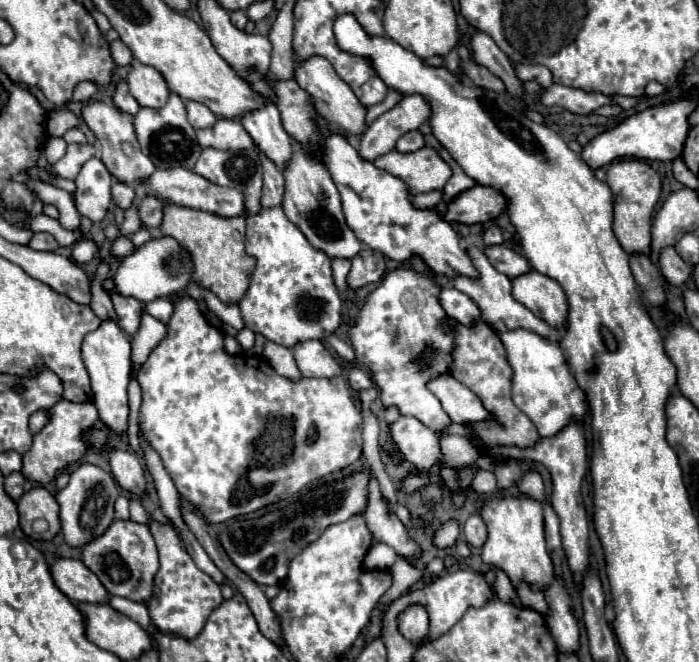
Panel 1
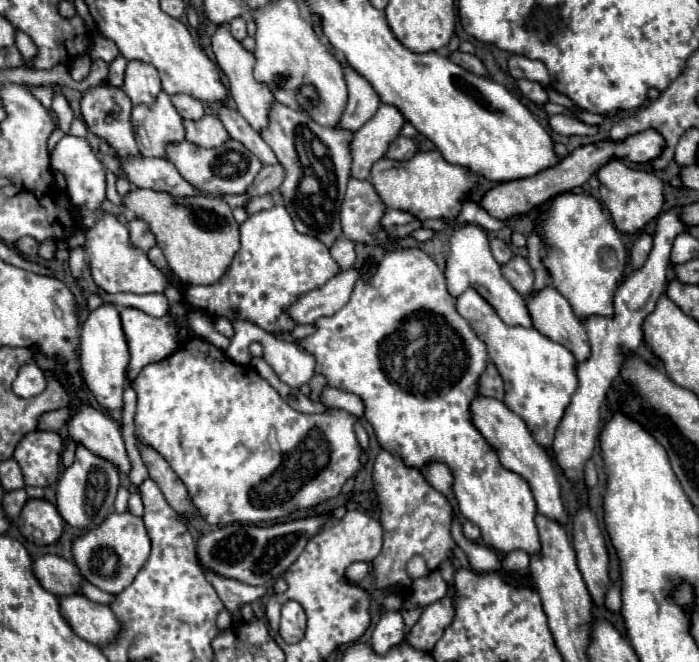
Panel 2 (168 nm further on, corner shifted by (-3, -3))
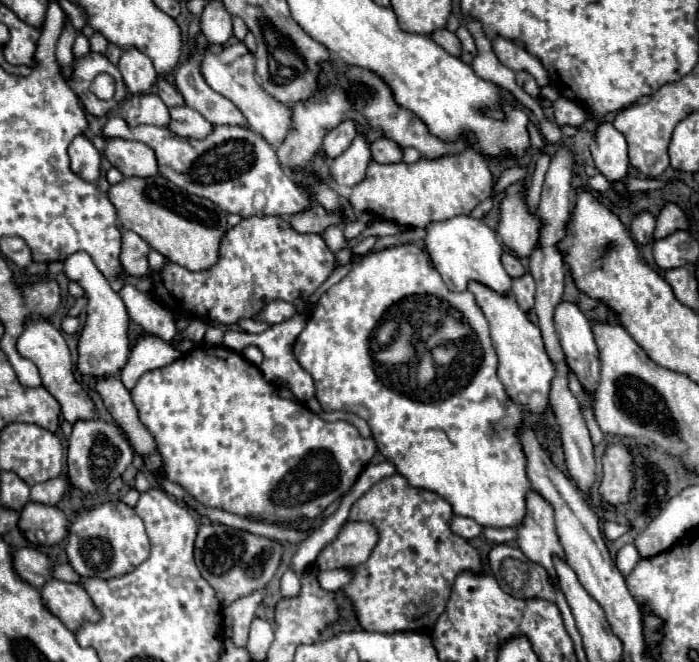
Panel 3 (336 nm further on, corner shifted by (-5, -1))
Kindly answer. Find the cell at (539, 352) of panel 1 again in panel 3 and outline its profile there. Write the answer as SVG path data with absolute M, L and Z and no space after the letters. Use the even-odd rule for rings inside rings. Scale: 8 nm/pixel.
M469 282L469 290L475 294L477 304L489 322L491 340L499 358L497 376L503 382L507 394L525 410L545 412L549 408L549 390L551 390L551 380L555 376L555 364L549 360L543 348L541 330L519 308L511 292L499 294L481 282Z

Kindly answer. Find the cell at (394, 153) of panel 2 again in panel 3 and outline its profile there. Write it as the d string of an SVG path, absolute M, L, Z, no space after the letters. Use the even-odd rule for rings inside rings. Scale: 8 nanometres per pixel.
M379 138L371 144L371 156L379 164L393 164L401 160L401 148L387 138Z

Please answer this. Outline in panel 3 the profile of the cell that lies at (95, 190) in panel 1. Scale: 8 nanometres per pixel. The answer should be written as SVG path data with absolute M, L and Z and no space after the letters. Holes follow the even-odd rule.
M83 134L75 136L73 142L69 144L67 150L69 158L71 158L71 170L75 174L79 174L81 178L95 182L99 178L99 162L101 162L101 154L97 152L97 148L91 144L91 140Z

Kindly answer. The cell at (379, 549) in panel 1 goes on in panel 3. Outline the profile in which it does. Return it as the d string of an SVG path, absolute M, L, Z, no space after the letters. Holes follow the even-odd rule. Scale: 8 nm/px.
M335 568L335 570L317 570L315 574L319 586L327 592L337 592L339 588L343 588L349 580L351 580L351 572L343 570L343 568Z

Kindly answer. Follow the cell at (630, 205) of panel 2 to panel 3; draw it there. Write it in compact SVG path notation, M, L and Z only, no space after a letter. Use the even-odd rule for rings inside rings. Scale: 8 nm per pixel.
M599 120L589 148L597 170L615 184L617 192L625 192L625 184L621 180L627 176L629 160L623 134L609 120Z

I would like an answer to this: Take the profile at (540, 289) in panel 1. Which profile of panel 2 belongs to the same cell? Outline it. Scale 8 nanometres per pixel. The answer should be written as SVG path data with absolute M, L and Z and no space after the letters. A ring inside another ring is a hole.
M553 286L531 292L525 302L533 326L541 334L567 346L579 362L589 356L589 340L583 322L573 314L569 302Z

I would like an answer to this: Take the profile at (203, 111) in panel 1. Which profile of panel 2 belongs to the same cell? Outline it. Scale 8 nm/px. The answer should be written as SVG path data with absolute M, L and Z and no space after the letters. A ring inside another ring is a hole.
M175 94L171 96L175 108L179 110L179 114L185 118L185 120L201 120L205 116L205 108L199 100L195 100L193 96L187 96L187 94Z

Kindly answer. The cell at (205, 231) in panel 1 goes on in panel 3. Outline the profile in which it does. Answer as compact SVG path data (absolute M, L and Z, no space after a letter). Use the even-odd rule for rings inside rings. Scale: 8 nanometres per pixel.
M163 176L123 178L119 184L109 188L107 196L115 206L121 226L139 234L167 260L193 272L207 270L217 262L219 242L227 232L227 214L211 200L183 192Z

